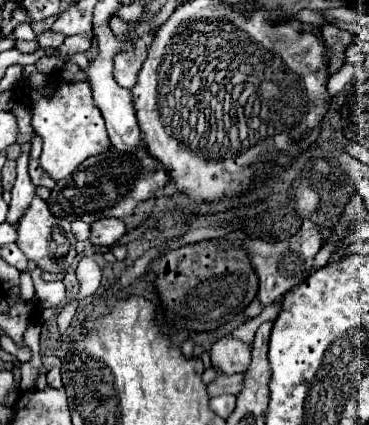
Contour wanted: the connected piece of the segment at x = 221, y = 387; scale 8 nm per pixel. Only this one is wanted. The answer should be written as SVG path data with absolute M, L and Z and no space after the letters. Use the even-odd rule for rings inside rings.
M217 376L209 386L207 386L207 394L213 398L217 394L237 394L241 390L241 376Z

